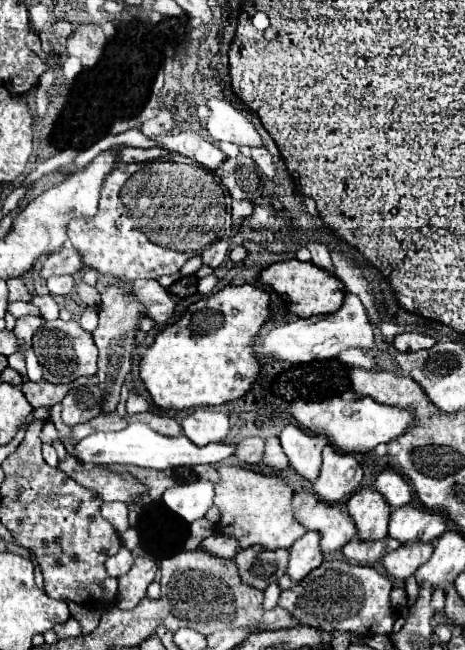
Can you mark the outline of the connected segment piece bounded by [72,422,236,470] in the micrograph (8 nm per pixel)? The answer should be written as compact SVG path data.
M134 422L118 432L94 432L90 436L82 438L74 446L72 456L84 464L132 464L132 466L140 466L140 468L164 470L164 468L176 468L176 466L216 464L216 462L232 456L234 448L236 448L234 444L226 444L226 442L206 444L200 448L200 446L192 444L184 434L180 434L176 438L168 438L168 436L154 432L150 426L146 426L142 422Z

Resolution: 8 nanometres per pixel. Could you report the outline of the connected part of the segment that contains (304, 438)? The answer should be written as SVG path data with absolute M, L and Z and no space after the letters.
M288 424L280 434L280 442L284 454L290 460L290 466L308 482L314 482L318 478L322 464L322 450L328 444L328 440L324 436L306 434L298 426Z

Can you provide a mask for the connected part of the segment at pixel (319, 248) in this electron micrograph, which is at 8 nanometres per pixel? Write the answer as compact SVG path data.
M310 242L310 244L308 244L308 250L310 250L310 254L312 254L312 262L318 264L318 268L326 270L328 274L334 274L334 264L330 262L330 252L328 252L328 248L326 248L324 244L320 244L320 242Z

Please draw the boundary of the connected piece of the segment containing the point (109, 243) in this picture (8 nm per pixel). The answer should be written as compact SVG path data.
M122 164L114 168L106 176L106 182L102 184L102 200L98 202L98 214L94 218L74 218L74 222L70 222L68 226L68 240L72 248L80 254L82 264L86 268L94 268L100 274L114 276L120 282L136 282L146 278L156 280L162 274L176 274L192 256L198 256L198 254L178 254L176 250L168 250L150 242L136 228L134 220L124 216L118 194L128 176L132 176L140 168L142 164Z

